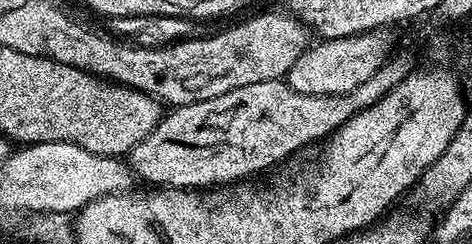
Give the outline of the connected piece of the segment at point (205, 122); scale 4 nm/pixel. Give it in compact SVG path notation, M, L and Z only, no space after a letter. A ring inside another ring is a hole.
M389 58L387 63L377 69L374 75L370 75L361 86L336 96L302 95L290 88L285 80L278 79L235 88L234 91L215 96L214 99L175 106L161 118L158 127L142 143L133 147L128 154L129 165L139 180L142 178L158 187L195 190L235 184L249 178L246 176L252 173L274 166L302 145L330 137L342 123L348 122L366 107L373 106L378 99L415 72L417 67L415 63L400 63Z

